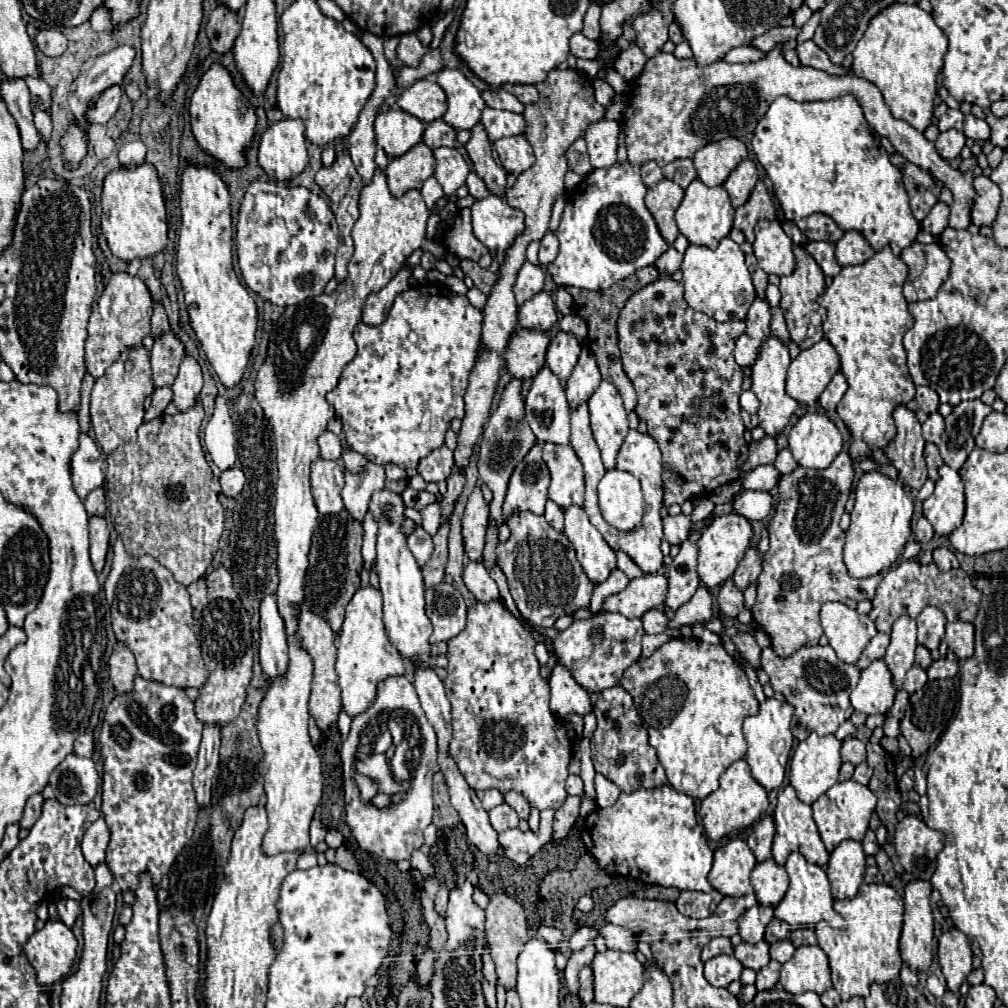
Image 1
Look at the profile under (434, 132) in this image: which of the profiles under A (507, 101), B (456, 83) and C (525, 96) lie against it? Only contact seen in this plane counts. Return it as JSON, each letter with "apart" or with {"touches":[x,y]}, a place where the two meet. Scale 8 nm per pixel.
{"A":"apart","B":{"touches":[450,124]},"C":"apart"}

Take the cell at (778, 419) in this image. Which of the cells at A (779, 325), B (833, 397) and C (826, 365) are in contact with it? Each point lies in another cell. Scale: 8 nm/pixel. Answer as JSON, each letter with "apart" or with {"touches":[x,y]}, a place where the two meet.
{"A":{"touches":[778,339]},"B":"apart","C":{"touches":[785,386]}}

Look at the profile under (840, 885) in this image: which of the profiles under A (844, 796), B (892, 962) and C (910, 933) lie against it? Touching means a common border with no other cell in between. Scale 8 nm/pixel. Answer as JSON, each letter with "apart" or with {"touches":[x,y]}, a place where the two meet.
{"A":{"touches":[845,840]},"B":{"touches":[853,896]},"C":"apart"}

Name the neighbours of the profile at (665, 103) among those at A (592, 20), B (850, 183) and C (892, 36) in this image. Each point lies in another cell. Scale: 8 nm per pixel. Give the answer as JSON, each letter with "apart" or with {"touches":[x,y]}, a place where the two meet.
{"A":"apart","B":{"touches":[821,100]},"C":{"touches":[885,102]}}

